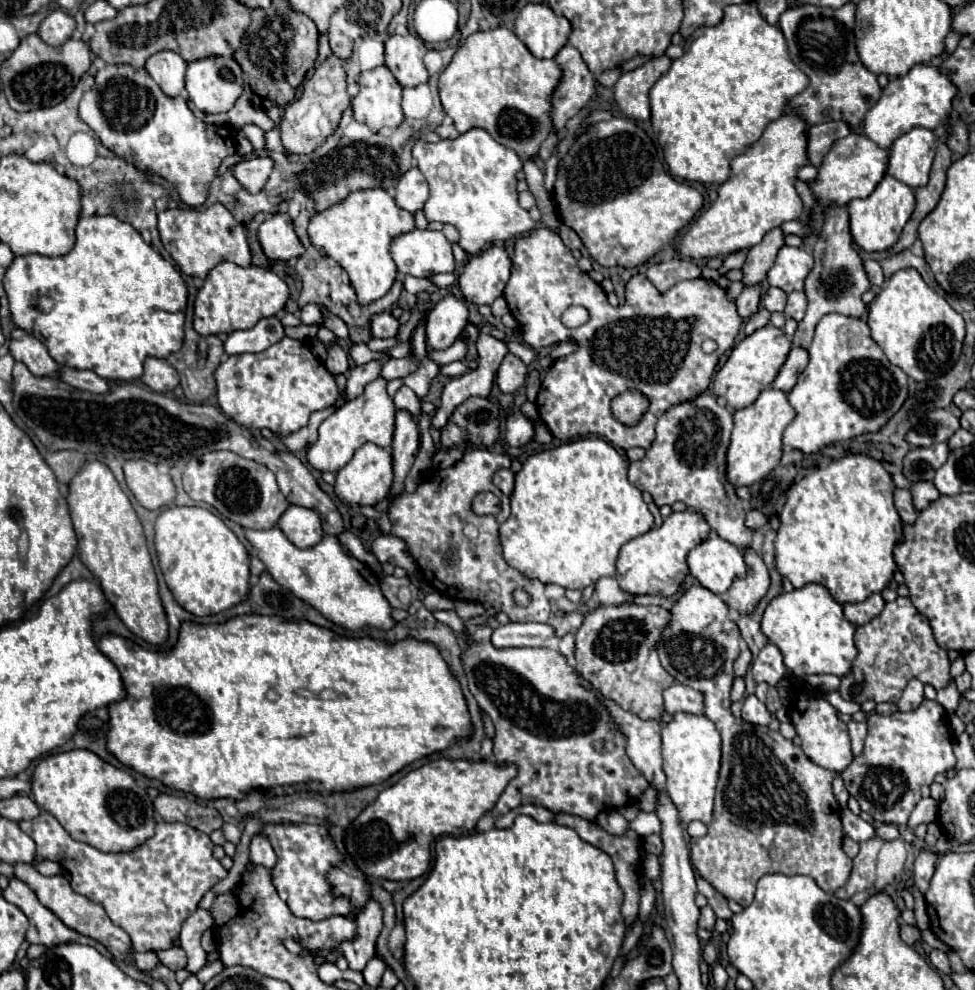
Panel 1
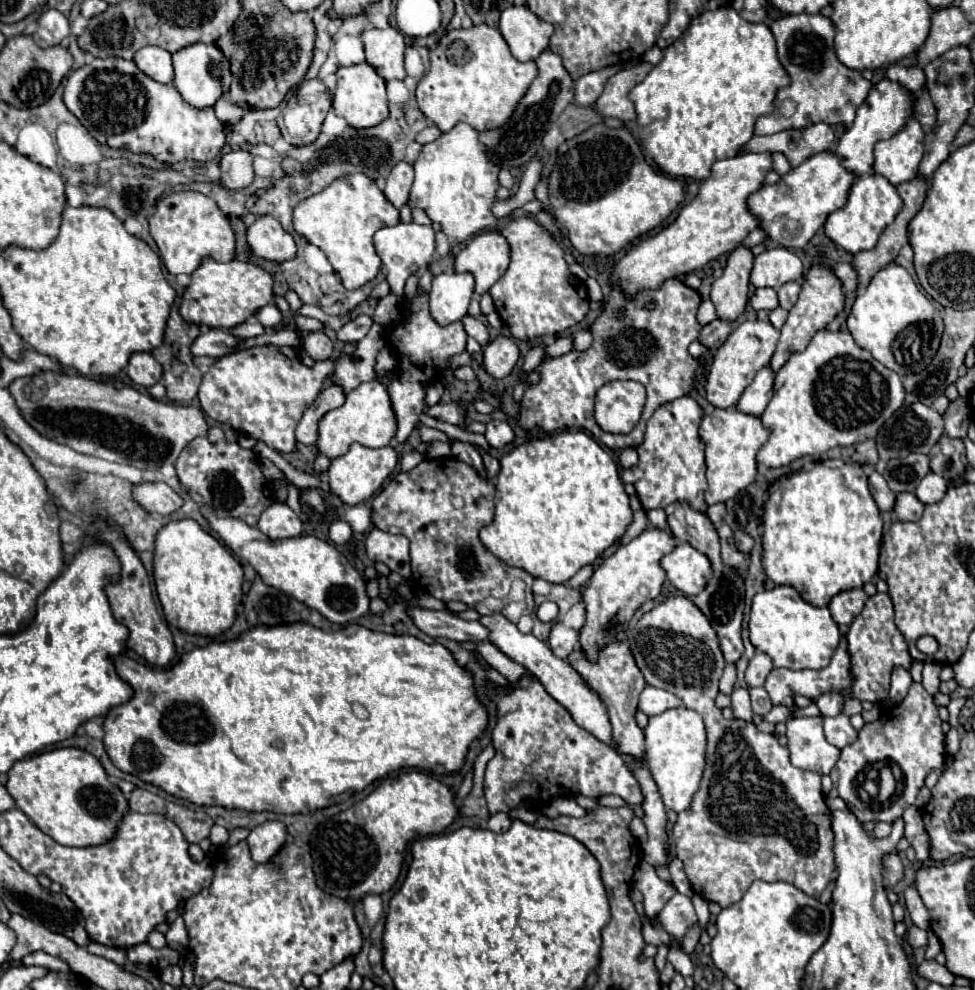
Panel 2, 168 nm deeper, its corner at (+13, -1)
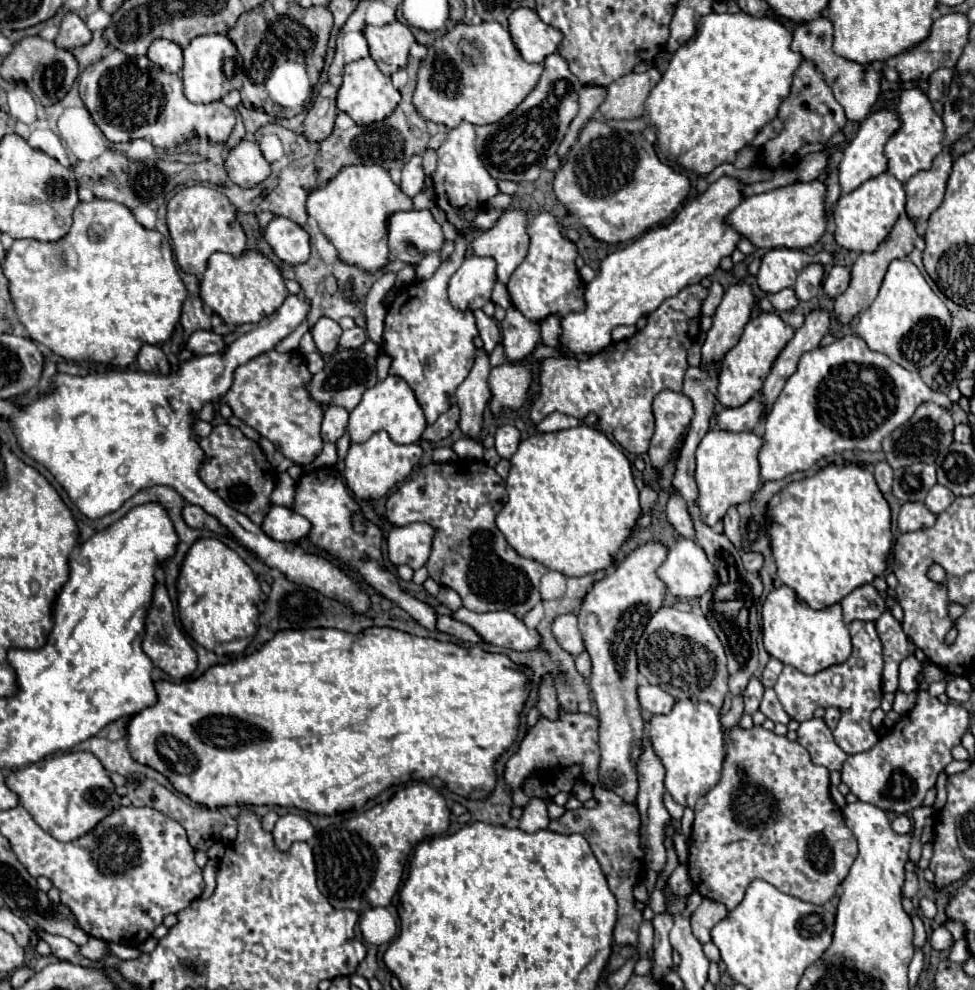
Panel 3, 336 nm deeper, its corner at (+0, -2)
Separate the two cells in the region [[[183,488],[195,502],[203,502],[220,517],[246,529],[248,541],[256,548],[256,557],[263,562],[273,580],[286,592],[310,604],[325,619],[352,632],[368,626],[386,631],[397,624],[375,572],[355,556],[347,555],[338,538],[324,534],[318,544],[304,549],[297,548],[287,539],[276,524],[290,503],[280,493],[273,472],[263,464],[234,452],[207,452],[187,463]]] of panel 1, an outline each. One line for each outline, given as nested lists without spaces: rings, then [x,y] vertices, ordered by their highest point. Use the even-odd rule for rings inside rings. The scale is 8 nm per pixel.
[[[224,450],[207,452],[190,460],[183,472],[183,488],[195,502],[203,502],[220,517],[232,520],[243,529],[274,528],[290,506],[269,468]]]
[[[277,525],[269,530],[246,529],[246,537],[256,548],[256,557],[263,562],[273,580],[286,592],[310,604],[333,624],[352,632],[368,626],[386,631],[397,624],[375,572],[355,556],[347,555],[335,536],[324,534],[318,544],[304,549],[293,545]]]

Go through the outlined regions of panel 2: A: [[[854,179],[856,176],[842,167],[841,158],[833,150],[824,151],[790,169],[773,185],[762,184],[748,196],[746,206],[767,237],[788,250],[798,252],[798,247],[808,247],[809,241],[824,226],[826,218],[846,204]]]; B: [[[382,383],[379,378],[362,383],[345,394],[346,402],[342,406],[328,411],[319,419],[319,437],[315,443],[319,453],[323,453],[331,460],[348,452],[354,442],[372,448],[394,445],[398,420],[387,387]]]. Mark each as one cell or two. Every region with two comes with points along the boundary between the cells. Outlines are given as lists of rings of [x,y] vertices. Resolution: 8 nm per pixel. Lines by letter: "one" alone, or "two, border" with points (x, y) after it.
A: one
B: one

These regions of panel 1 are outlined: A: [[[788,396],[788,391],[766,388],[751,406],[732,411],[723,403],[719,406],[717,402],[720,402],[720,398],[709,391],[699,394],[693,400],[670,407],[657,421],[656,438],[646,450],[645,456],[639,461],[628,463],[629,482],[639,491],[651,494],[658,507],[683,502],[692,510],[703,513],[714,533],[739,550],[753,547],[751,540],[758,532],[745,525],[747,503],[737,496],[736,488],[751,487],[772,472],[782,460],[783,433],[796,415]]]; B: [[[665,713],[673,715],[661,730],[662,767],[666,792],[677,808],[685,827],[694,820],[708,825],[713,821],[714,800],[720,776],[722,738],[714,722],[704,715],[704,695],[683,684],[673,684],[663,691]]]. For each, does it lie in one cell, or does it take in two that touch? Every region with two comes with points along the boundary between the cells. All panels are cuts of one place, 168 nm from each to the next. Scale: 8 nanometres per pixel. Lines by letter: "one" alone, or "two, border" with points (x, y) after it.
A: two, border (734, 411), (730, 442), (726, 449), (726, 477), (736, 487)
B: two, border (703, 714), (677, 711), (673, 715)

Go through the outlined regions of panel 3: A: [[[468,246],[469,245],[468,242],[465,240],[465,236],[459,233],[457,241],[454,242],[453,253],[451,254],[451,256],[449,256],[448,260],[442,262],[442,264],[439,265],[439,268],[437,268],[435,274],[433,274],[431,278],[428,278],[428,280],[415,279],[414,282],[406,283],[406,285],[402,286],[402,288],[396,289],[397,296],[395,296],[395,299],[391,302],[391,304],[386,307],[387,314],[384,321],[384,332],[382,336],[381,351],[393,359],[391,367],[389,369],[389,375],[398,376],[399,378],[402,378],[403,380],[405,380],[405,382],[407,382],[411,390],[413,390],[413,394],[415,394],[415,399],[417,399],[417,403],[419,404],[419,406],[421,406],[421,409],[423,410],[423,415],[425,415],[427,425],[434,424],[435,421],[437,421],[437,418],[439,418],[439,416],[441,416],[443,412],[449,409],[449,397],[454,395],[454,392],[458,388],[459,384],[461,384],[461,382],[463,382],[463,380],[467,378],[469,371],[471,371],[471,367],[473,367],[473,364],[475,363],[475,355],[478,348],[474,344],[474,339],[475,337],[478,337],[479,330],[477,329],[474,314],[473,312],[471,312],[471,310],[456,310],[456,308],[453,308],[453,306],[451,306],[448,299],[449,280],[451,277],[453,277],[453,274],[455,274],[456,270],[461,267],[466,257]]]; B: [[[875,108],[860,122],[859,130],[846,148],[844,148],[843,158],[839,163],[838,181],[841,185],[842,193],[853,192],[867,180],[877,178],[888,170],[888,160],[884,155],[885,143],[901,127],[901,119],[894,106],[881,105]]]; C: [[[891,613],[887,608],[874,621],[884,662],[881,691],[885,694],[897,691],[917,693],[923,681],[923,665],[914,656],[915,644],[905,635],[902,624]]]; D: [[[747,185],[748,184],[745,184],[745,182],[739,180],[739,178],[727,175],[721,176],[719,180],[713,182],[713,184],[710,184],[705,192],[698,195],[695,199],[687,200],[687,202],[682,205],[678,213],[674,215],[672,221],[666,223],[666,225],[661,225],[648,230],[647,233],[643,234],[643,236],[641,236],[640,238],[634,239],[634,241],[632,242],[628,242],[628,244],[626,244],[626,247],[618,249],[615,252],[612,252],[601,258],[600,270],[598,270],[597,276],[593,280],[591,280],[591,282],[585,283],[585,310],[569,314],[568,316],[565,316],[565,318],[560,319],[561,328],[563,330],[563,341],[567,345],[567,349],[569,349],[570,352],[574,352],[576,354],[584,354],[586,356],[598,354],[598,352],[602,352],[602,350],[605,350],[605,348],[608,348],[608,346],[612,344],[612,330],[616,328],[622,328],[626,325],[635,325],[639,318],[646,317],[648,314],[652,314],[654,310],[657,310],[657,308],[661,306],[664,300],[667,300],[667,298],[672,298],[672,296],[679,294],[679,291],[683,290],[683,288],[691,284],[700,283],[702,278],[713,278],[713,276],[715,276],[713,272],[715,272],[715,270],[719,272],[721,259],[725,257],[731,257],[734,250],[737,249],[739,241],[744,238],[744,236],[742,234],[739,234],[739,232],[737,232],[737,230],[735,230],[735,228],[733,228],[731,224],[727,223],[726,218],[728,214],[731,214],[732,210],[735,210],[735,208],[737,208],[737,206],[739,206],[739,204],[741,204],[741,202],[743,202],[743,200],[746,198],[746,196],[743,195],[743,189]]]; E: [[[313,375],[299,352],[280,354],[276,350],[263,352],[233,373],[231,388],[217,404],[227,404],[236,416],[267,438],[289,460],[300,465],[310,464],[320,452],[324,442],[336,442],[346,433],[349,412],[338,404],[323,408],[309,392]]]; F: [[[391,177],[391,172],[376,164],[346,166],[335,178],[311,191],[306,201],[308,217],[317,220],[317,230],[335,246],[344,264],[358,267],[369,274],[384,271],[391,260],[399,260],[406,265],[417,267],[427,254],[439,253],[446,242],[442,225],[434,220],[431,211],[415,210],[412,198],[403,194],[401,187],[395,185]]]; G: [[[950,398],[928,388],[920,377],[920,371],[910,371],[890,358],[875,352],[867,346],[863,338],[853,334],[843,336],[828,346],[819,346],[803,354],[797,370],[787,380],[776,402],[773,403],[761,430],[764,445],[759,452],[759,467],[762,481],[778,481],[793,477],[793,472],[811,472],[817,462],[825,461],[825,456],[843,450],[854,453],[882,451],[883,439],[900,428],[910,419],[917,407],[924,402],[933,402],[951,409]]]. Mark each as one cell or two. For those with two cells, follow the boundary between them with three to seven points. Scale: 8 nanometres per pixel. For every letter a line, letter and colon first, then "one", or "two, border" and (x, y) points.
A: one
B: one
C: two, border (913, 655), (905, 657), (898, 665), (898, 690)
D: one
E: two, border (324, 410), (319, 427), (319, 435), (323, 442)
F: two, border (413, 209), (397, 211), (387, 222), (387, 246), (391, 259)
G: one

